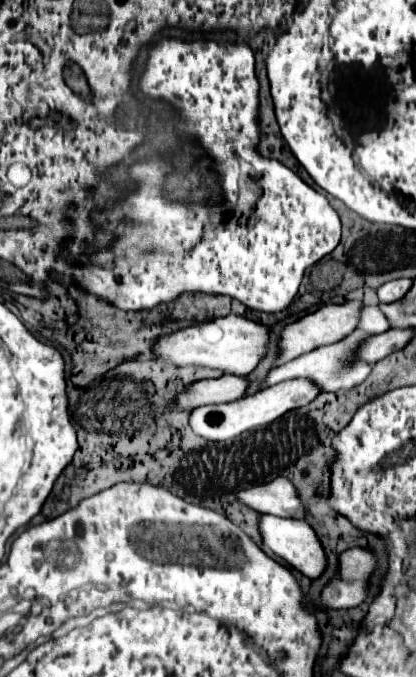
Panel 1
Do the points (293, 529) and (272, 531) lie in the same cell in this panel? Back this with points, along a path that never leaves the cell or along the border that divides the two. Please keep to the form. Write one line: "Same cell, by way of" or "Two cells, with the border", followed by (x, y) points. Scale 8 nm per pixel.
Same cell, by way of (282, 531)

